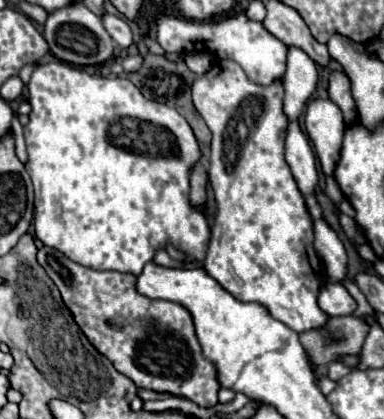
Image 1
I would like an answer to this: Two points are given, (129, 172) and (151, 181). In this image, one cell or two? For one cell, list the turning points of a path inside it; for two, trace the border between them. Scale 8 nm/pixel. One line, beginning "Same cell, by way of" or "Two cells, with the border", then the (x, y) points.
Same cell, by way of (134, 180)

